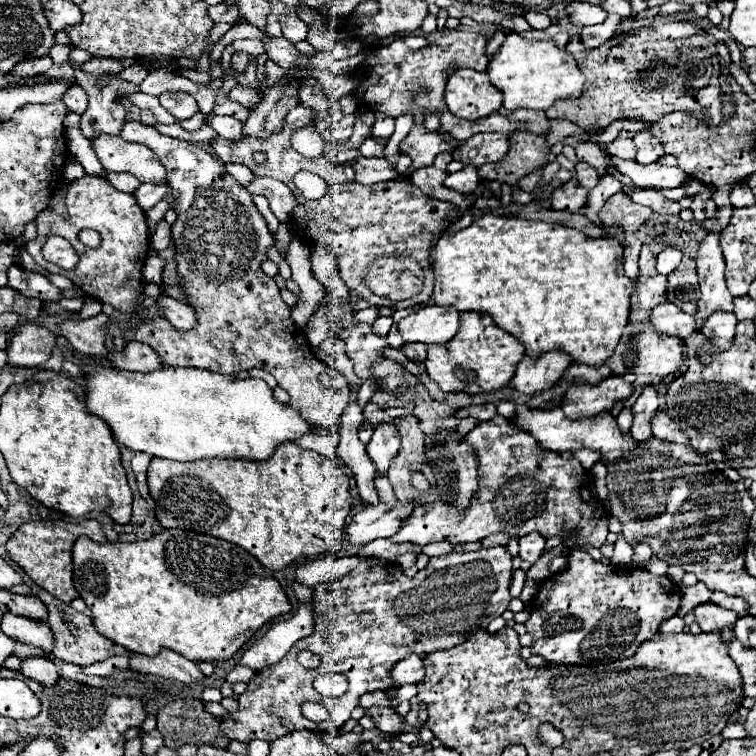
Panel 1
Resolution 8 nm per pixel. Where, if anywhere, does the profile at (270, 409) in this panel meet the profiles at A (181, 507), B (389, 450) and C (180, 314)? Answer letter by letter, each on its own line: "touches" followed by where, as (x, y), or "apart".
A: touches (223, 457)
B: apart
C: apart

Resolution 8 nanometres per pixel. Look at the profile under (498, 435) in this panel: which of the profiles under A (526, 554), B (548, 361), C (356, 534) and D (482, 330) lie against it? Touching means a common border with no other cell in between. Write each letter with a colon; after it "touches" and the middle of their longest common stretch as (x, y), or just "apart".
A: touches (532, 532)
B: apart
C: touches (403, 521)
D: apart

